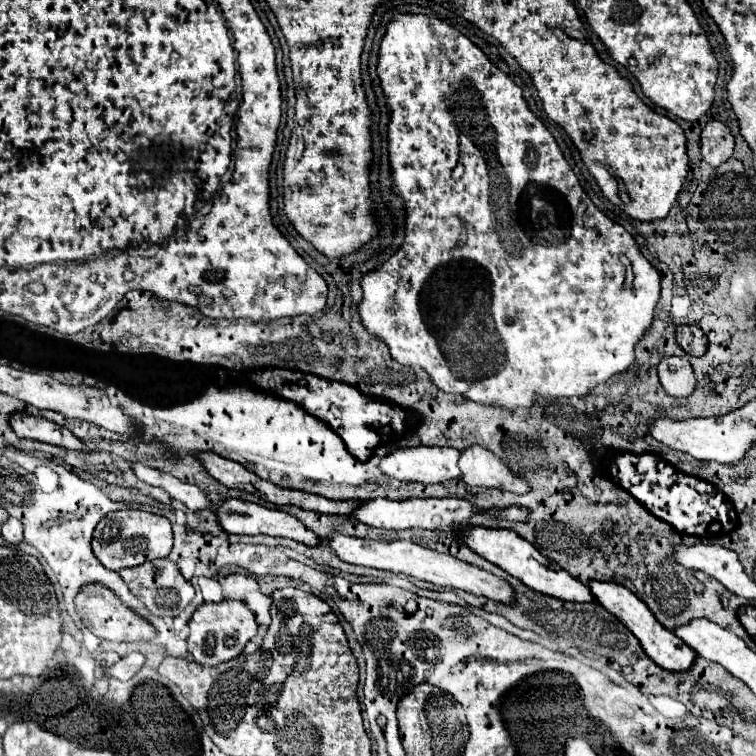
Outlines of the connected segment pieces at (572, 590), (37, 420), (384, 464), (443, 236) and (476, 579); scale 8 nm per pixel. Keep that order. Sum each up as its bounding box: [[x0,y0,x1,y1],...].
[[461,528,595,604],[9,412,89,452],[381,446,461,484],[359,14,661,410],[327,532,513,604]]

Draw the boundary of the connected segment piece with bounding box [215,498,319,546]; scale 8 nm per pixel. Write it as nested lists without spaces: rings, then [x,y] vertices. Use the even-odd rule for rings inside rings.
[[[227,498],[225,502],[221,502],[219,506],[215,506],[215,514],[217,514],[217,522],[221,524],[221,528],[229,534],[267,534],[267,536],[285,536],[297,542],[303,542],[307,546],[315,546],[319,544],[317,536],[307,530],[295,516],[283,512],[283,510],[271,510],[265,508],[261,504],[255,502],[245,502],[245,500],[237,500],[237,498]]]

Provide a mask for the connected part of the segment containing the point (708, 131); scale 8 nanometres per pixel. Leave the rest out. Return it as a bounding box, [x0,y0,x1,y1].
[701,120,735,166]

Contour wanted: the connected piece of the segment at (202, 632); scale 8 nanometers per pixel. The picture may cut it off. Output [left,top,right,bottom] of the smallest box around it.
[189,600,259,666]

